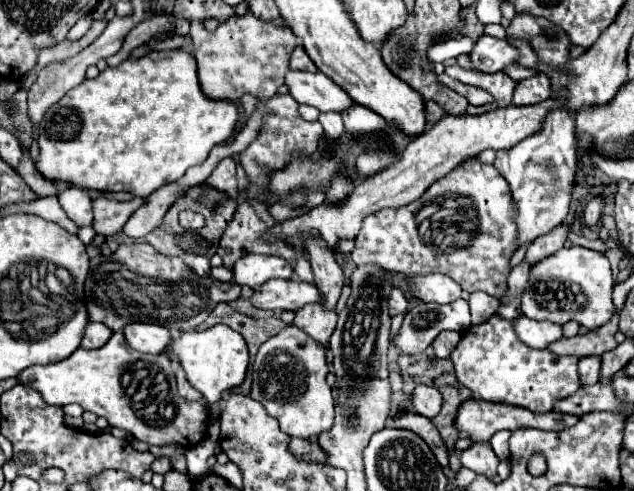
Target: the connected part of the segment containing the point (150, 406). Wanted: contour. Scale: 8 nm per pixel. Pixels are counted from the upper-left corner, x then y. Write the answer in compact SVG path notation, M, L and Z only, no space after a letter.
M123 330L113 332L109 342L99 350L85 350L77 348L69 358L47 364L47 366L29 366L19 374L21 384L31 386L41 392L43 400L53 406L67 406L67 404L79 404L83 410L89 410L97 416L105 416L111 426L125 428L131 436L135 436L141 442L147 444L175 444L181 448L193 448L197 446L207 432L207 416L209 416L209 402L205 398L201 402L189 402L177 394L177 384L173 378L173 364L167 356L153 356L153 354L141 354L133 350L123 336Z

